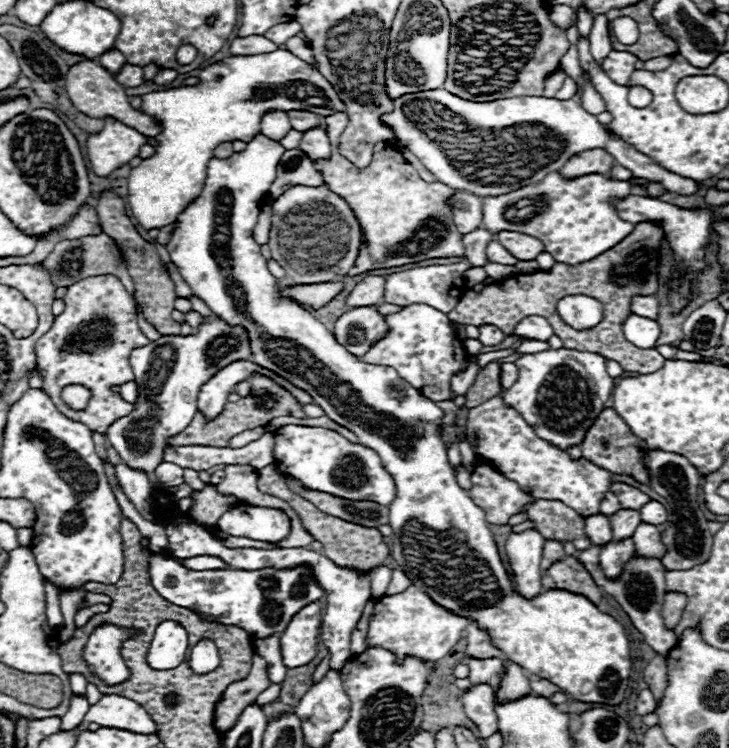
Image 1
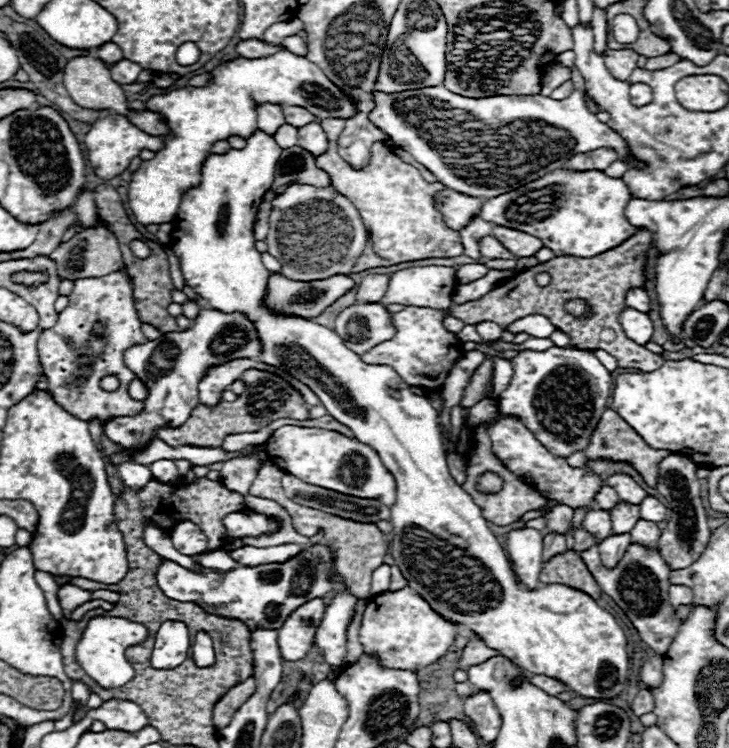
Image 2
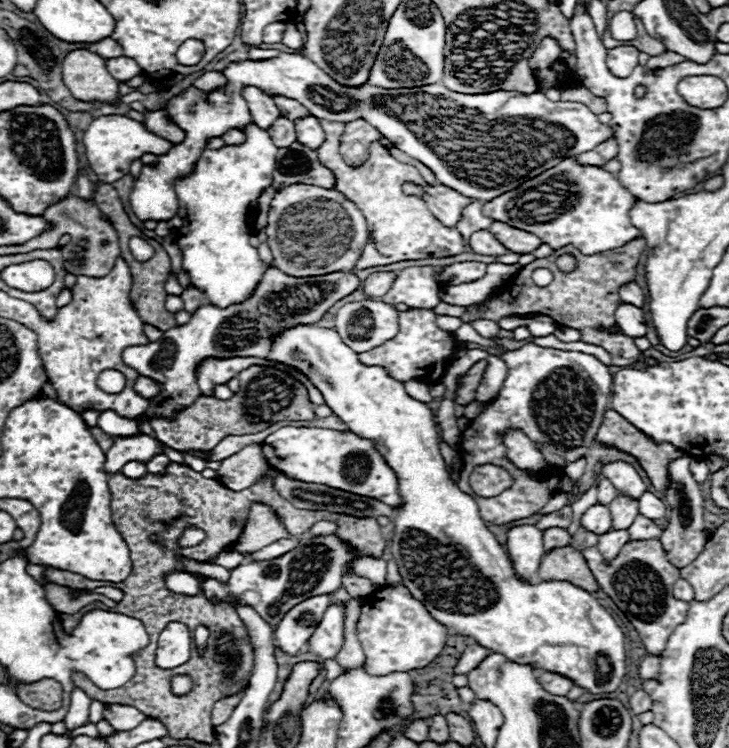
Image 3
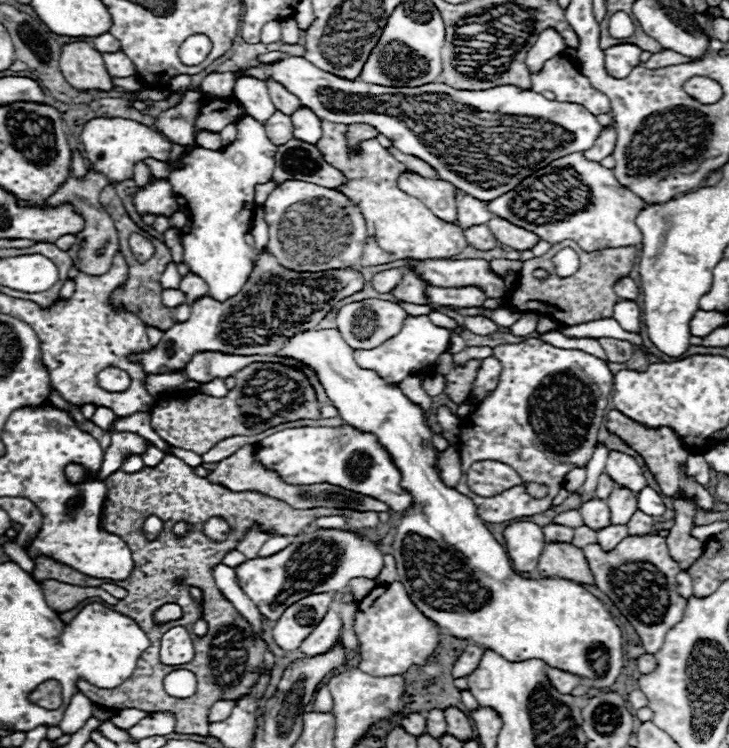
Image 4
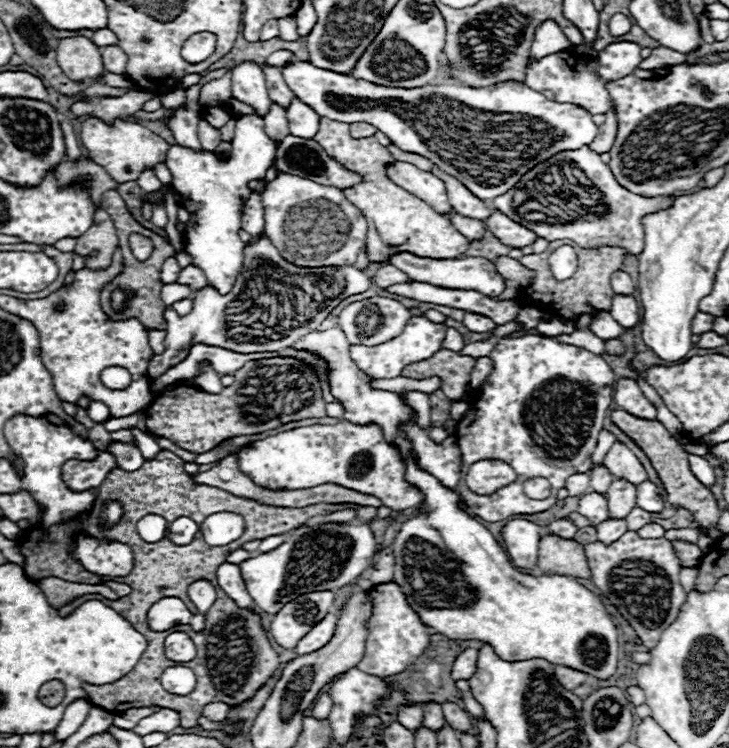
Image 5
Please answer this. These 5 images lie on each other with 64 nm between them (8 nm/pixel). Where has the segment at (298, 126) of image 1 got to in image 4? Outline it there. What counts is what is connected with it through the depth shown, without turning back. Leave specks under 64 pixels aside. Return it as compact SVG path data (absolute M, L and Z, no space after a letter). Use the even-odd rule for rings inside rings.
M268 82L268 90L270 90L270 98L272 98L274 106L276 106L280 112L288 114L288 116L292 116L292 114L302 106L302 104L298 102L298 98L294 98L286 88L278 86L276 82Z

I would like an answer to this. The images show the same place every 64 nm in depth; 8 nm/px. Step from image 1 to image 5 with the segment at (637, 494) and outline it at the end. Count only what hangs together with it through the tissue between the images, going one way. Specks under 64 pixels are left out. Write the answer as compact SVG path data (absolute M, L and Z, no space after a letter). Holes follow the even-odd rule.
M620 442L612 444L604 458L604 466L614 478L622 478L626 482L632 482L634 486L640 486L646 480L646 470L638 462L638 458Z

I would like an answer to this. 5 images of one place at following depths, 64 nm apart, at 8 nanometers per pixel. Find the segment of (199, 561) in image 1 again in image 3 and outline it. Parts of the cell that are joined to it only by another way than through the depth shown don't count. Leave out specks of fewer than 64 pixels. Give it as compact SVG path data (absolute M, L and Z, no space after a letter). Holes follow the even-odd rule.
M228 550L228 552L222 552L220 556L216 556L214 560L210 560L210 564L220 564L220 566L224 566L226 570L234 570L236 566L240 566L240 564L244 564L244 558L236 552L236 550Z

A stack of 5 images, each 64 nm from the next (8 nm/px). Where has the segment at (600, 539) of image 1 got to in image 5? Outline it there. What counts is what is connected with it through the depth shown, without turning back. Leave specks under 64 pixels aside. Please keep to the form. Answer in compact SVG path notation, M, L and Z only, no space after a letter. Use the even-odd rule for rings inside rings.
M590 492L586 496L580 498L580 504L578 504L578 512L590 520L590 526L598 526L600 522L604 522L610 512L608 512L608 504L606 504L606 498L602 494L596 494L596 492Z

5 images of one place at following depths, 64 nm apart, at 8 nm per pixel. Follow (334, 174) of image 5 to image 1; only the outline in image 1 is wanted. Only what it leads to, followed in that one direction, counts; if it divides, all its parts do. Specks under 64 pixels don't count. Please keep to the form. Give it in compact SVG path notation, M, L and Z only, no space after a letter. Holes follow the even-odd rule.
M286 150L278 164L278 174L270 186L270 198L278 198L290 186L322 186L322 174L314 170L314 162L302 150Z

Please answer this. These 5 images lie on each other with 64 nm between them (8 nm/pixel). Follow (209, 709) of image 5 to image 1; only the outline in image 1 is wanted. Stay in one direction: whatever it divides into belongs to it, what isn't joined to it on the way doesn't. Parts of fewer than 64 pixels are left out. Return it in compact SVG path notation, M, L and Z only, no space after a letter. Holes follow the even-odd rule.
M254 652L250 674L248 674L246 678L238 680L238 682L232 682L232 684L224 690L220 702L216 704L216 710L214 710L214 728L216 728L218 732L228 730L228 728L236 722L238 714L240 714L262 690L266 690L268 686L270 686L270 680L268 680L268 662Z

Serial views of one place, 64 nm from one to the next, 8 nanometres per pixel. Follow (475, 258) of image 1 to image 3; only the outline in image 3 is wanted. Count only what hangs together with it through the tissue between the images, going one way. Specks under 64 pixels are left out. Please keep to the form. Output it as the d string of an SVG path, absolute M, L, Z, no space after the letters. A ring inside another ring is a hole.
M478 200L472 202L472 204L464 210L464 218L462 218L462 222L460 222L456 228L458 228L458 232L460 232L462 238L464 238L466 252L472 252L472 248L470 248L470 236L472 236L474 232L478 232L478 230L488 230L490 224L492 224L492 220L482 214L482 204L480 204Z

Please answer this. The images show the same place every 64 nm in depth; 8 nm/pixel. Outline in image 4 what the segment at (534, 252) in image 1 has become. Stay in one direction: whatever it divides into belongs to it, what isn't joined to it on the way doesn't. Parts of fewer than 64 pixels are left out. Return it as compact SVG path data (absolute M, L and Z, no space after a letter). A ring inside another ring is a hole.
M494 216L490 222L488 222L488 228L490 232L498 238L500 244L512 248L512 250L530 250L538 244L538 236L534 232L528 232L528 230L522 230L498 216Z

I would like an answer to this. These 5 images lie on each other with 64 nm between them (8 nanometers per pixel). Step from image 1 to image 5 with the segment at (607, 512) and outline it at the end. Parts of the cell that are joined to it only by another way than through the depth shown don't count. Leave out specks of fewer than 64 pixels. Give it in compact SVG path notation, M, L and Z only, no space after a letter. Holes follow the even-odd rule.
M598 466L598 468L594 468L594 472L590 476L590 490L596 490L598 494L604 496L612 482L614 482L614 476L604 466Z

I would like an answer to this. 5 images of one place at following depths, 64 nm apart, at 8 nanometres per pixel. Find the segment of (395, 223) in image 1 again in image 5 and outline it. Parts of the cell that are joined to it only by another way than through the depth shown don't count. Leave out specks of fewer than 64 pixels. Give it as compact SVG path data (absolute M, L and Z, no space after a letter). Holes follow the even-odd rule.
M320 118L320 130L314 140L318 140L318 144L326 150L326 154L330 154L330 158L340 162L346 170L362 176L362 182L352 188L344 188L344 194L354 206L358 206L362 216L368 220L368 226L374 226L382 240L384 252L374 254L374 258L384 262L396 252L410 252L422 258L458 258L466 252L470 242L454 228L454 224L448 218L434 212L420 198L398 188L388 178L386 168L390 162L394 162L394 158L386 146L378 144L374 136L356 140L350 136L348 124ZM388 248L394 248L394 252Z

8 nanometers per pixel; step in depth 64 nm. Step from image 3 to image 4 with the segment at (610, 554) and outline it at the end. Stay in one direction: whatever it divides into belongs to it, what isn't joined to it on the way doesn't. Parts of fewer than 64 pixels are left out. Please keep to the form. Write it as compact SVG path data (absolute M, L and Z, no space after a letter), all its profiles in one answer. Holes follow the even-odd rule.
M606 526L602 530L598 530L598 544L602 546L602 550L614 550L624 538L628 536L628 528L626 526Z

